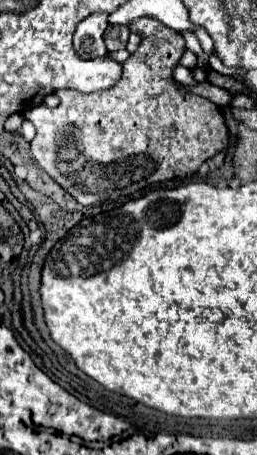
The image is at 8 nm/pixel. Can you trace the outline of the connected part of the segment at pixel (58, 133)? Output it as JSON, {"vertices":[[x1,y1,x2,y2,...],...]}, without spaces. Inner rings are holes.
{"vertices":[[151,17,135,19,129,29,137,31,143,41,139,49,123,63,123,77,111,89,91,95,79,93,75,89,59,89,55,91,59,97,57,107,49,109,45,105,37,105,25,113,25,119,37,127,37,135,31,141,31,153,35,161,81,205,117,199,145,189,151,183,191,175,209,157,221,153,229,143,221,109,205,97,179,91,175,85,173,67,179,63,185,51,183,37]]}

